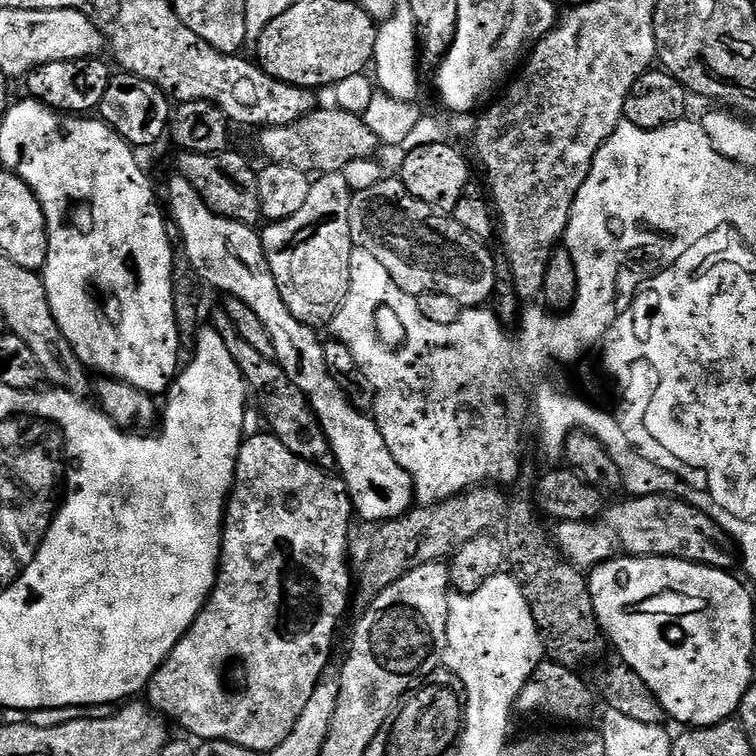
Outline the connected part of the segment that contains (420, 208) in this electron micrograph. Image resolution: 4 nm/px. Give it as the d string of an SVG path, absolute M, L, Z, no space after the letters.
M382 178L370 186L370 190L353 192L350 234L353 245L370 250L370 254L374 254L374 258L386 266L386 274L390 274L390 278L394 278L396 285L406 294L415 297L424 293L446 294L458 301L463 309L483 307L495 295L497 257L488 253L481 241L470 238L470 234L466 234L466 230L462 230L462 226L458 226L451 215L441 214L426 206L426 202L411 196L398 178Z

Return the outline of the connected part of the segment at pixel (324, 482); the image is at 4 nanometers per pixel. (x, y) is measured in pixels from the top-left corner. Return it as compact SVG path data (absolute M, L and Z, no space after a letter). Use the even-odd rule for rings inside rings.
M274 435L251 436L241 443L236 459L236 479L232 482L232 490L228 493L228 502L224 509L216 584L212 587L204 609L197 614L196 621L189 626L185 636L174 646L174 650L170 650L162 666L158 666L158 670L152 675L152 681L146 689L146 700L169 721L177 720L188 732L200 732L201 741L225 740L238 746L246 746L246 750L254 750L258 754L270 754L292 733L306 702L310 700L310 694L325 675L324 667L328 664L332 639L336 636L336 623L344 612L348 586L354 582L353 573L352 576L348 573L348 531L352 528L352 520L354 521L354 509L352 499L348 497L348 487L339 475L321 468L319 464L310 463L306 458L298 458L298 454L290 454L290 450L286 450L286 446L282 446L282 442L278 442ZM231 660L244 660L248 685L241 692L228 692L227 686L224 685L224 676L220 673L220 668L226 667Z

